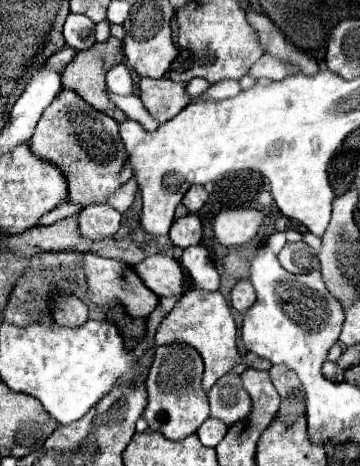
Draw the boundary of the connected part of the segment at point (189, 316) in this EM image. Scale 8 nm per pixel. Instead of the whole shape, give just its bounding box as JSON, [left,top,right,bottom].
[155,288,243,390]

